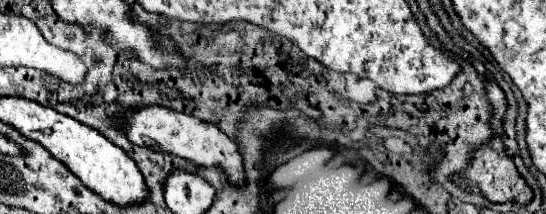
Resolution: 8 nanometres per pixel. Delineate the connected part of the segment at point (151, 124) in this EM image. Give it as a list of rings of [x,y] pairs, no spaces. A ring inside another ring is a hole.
[[[147,106],[147,108],[139,108],[135,114],[127,116],[125,134],[137,146],[147,146],[157,152],[167,152],[167,154],[185,158],[185,160],[193,162],[195,166],[221,168],[223,174],[227,176],[227,180],[231,180],[231,184],[235,184],[237,188],[245,186],[243,156],[239,152],[239,146],[213,124],[207,124],[207,122],[187,116],[187,114],[173,112],[163,106]]]

